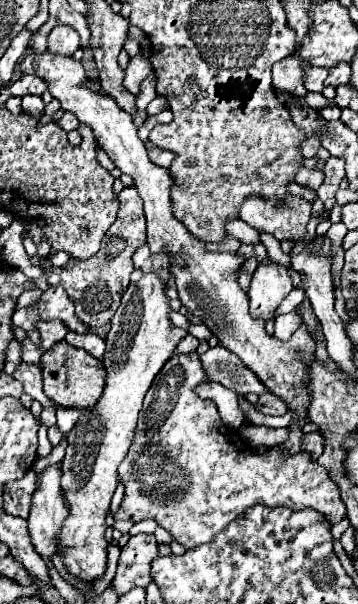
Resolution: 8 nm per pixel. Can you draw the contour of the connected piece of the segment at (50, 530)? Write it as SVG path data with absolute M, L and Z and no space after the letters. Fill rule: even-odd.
M60 463L48 465L36 483L36 491L32 495L32 507L28 515L28 533L32 545L38 555L52 557L54 555L54 535L58 533L60 523L68 517L68 509L64 505L64 493L60 489Z

